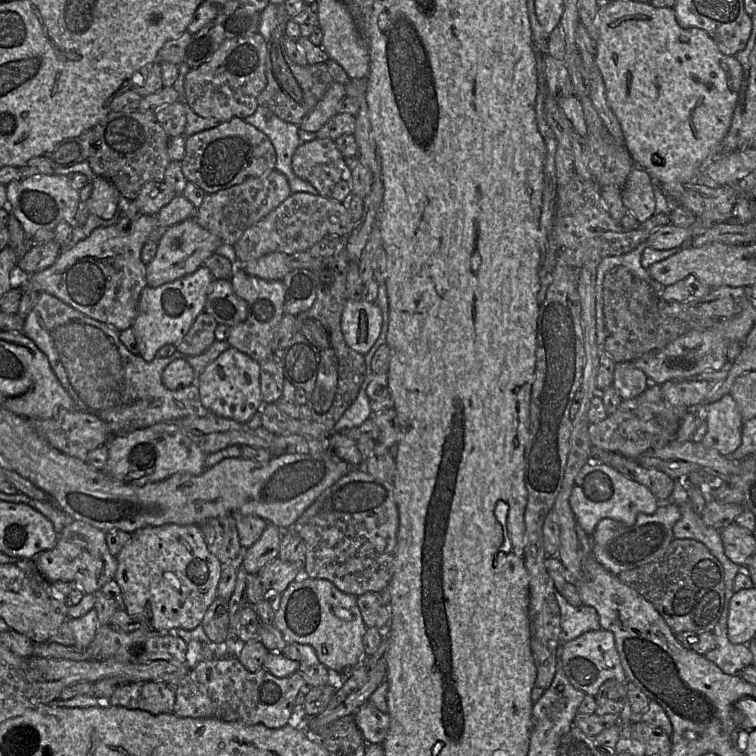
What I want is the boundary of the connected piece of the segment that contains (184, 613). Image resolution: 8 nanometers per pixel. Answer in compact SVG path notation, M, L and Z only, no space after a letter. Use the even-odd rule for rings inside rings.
M170 523L137 530L117 560L114 580L121 588L121 607L157 632L196 628L217 598L222 563L209 551L198 525Z

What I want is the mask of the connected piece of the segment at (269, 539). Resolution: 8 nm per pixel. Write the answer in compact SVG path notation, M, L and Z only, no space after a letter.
M268 523L260 538L243 551L241 566L247 574L257 574L266 564L278 558L283 531Z

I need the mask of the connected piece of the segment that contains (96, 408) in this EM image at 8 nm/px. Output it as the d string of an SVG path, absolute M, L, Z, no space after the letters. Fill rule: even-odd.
M40 293L36 305L25 320L23 333L48 357L52 370L77 408L103 420L112 437L160 422L174 422L189 416L205 417L211 413L201 403L197 379L181 390L165 387L162 375L165 368L174 361L173 356L156 356L151 362L145 361L125 346L119 337L120 331L85 315L49 293Z

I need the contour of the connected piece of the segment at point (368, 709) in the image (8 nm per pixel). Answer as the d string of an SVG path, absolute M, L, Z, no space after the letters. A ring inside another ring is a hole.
M367 701L359 707L353 719L367 743L382 745L390 726L388 714Z

